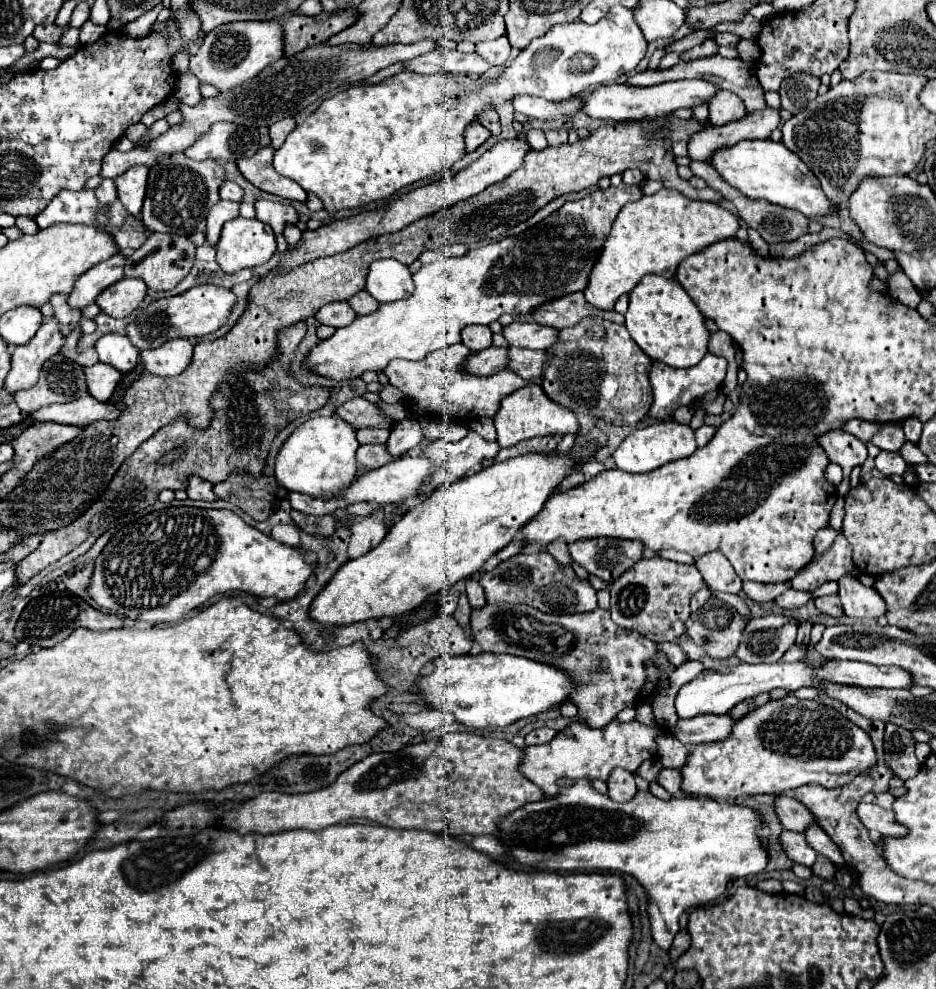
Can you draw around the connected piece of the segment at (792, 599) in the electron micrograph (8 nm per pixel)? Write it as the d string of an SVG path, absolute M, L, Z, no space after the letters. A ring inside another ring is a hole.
M788 589L788 591L786 591L786 593L782 593L780 597L776 597L776 599L774 599L774 603L776 603L778 607L782 607L782 609L790 609L790 611L794 611L794 609L802 607L808 599L812 599L812 595L810 595L808 591Z

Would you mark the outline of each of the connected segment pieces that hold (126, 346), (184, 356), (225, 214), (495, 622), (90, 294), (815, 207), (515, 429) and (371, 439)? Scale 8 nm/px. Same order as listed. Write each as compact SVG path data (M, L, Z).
M116 333L100 337L96 341L94 349L102 363L112 365L114 369L118 369L122 373L132 371L138 363L138 355L140 355L140 351L130 343L130 339L126 339L126 335L116 335Z
M174 339L156 349L142 351L142 361L150 373L170 377L182 373L190 365L192 349L194 345L190 339Z
M218 201L208 213L208 229L206 229L206 243L216 245L220 239L222 225L234 217L238 217L240 203L234 201Z
M500 603L498 607L484 605L482 609L472 611L472 635L482 651L514 653L564 671L576 687L576 691L572 691L568 699L578 707L578 719L584 721L588 727L604 727L618 715L618 711L634 707L640 701L640 693L648 681L646 675L648 659L652 659L656 669L660 669L662 673L670 675L676 669L664 655L658 655L658 643L638 635L638 631L626 631L618 627L610 619L610 611L606 609L594 609L582 615L546 615L526 605L510 605L510 603Z
M122 253L112 255L108 261L102 261L98 265L94 265L92 269L88 269L74 285L68 303L76 309L84 309L86 305L94 303L96 297L110 287L112 283L120 281L124 277L124 263L126 257Z
M746 139L736 143L734 147L716 151L710 163L726 179L726 183L736 187L750 199L764 199L788 209L796 209L808 219L836 215L840 211L840 205L824 195L820 181L806 167L806 163L790 149L786 149L780 141L774 143L770 139Z
M528 383L526 387L514 391L512 395L508 395L502 405L498 415L494 417L494 427L498 433L498 445L500 447L512 447L524 439L532 439L532 437L544 437L544 435L578 435L580 425L578 419L572 411L566 411L564 407L558 407L558 403L554 403L552 399L546 399L544 391L540 385L536 383Z
M360 429L360 431L356 431L360 445L366 445L366 443L384 445L388 441L388 435L390 435L390 431L386 431L386 429Z

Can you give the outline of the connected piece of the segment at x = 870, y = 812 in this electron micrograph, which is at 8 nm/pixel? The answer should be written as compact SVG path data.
M860 803L858 809L858 819L868 831L876 831L878 835L888 835L888 837L902 837L904 827L900 823L894 823L894 813L890 809L882 809L876 803Z

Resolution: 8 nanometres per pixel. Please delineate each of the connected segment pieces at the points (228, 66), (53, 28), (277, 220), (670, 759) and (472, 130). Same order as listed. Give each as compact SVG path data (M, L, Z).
M234 21L210 31L198 51L190 57L190 71L204 83L216 85L220 91L236 87L258 75L266 65L284 55L284 29L278 21Z
M38 25L32 35L36 35L36 39L40 43L42 41L44 43L58 43L58 39L62 37L62 27L58 27L58 25Z
M258 199L254 207L256 207L256 219L260 219L262 223L268 223L276 235L280 235L288 223L298 223L298 213L292 205Z
M666 731L666 735L660 735L658 741L656 741L656 747L658 747L658 757L660 757L660 763L664 767L674 767L674 769L680 769L688 757L688 749L676 741L672 737L670 731Z
M476 121L476 123L472 123L470 127L466 127L464 137L466 137L466 139L464 139L464 141L466 141L466 153L470 153L470 151L478 149L478 147L490 137L490 131L484 129L484 127Z

